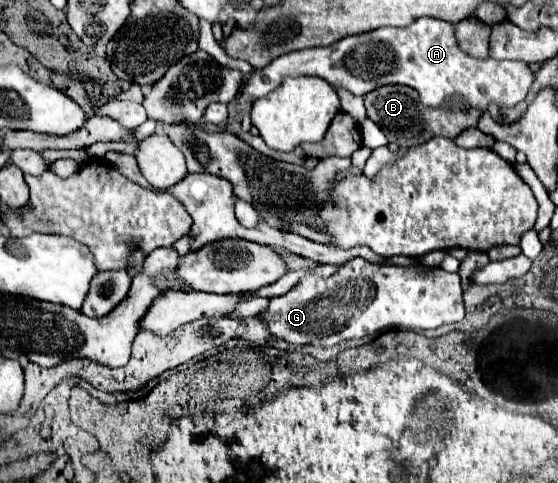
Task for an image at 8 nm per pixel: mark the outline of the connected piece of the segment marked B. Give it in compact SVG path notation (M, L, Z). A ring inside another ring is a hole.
M382 86L378 90L372 90L364 96L368 118L380 126L380 130L386 134L388 142L398 144L400 148L412 148L428 142L434 136L444 138L456 138L464 128L478 124L478 110L466 108L466 106L454 106L454 110L434 110L428 106L422 106L418 92L410 90L406 86Z

